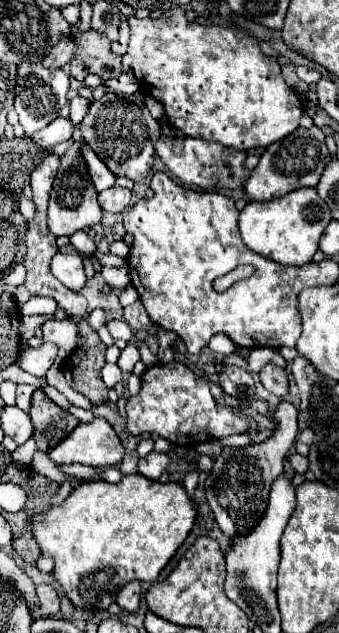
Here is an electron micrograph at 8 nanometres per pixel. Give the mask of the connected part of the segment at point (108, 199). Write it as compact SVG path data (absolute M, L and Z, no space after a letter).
M113 186L113 188L107 188L99 194L99 204L103 210L107 212L123 212L125 208L129 208L131 204L131 190L127 188L119 188L119 186Z

